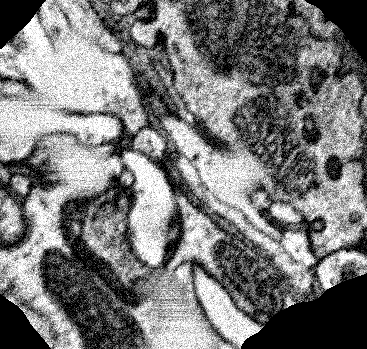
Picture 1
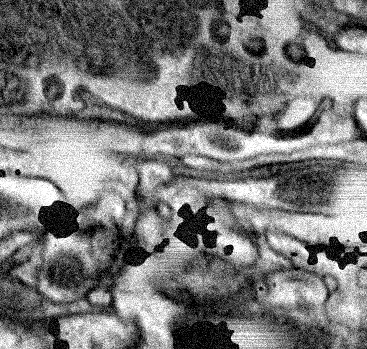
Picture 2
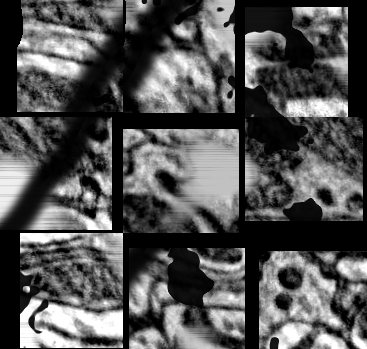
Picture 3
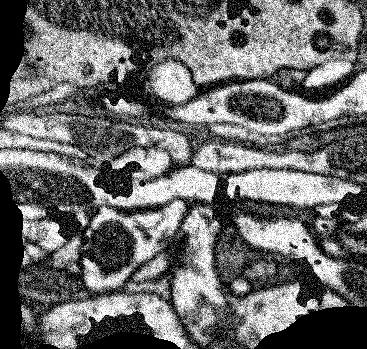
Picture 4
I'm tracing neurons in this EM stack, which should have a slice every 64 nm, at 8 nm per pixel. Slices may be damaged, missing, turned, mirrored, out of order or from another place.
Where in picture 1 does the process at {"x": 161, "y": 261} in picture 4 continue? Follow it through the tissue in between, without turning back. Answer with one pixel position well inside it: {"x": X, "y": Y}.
{"x": 20, "y": 186}

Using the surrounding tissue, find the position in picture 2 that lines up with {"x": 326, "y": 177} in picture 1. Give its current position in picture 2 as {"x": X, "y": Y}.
{"x": 297, "y": 63}

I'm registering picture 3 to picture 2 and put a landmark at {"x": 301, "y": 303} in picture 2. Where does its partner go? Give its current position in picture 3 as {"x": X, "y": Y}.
{"x": 163, "y": 178}

